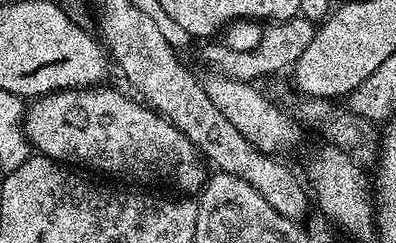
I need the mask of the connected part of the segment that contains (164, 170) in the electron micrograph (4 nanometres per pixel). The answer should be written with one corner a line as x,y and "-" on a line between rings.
107,87
67,88
63,92
34,97
23,113
27,143
36,153
67,166
84,164
95,172
124,176
127,180
147,180
156,176
180,188
183,191
180,193
202,192
209,172
193,142
155,109
132,98
126,91

